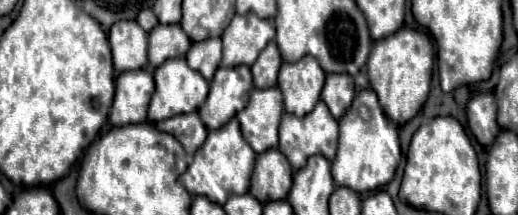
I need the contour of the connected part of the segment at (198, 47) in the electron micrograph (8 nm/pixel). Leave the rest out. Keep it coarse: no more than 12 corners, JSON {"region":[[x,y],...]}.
{"region":[[222,40],[192,42],[186,62],[212,80],[222,58]]}

